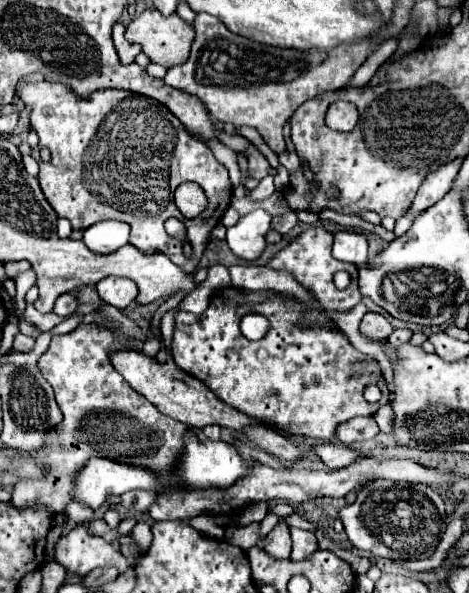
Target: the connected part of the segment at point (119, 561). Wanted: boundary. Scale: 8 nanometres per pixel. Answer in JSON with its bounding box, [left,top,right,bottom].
[56,525,130,577]

